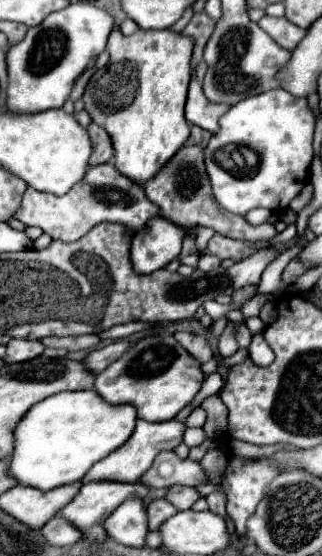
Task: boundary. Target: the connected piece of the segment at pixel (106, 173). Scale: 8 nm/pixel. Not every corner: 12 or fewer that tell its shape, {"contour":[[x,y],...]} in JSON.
{"contour":[[112,163],[62,197],[32,187],[16,219],[76,241],[100,221],[138,233],[160,209]]}

